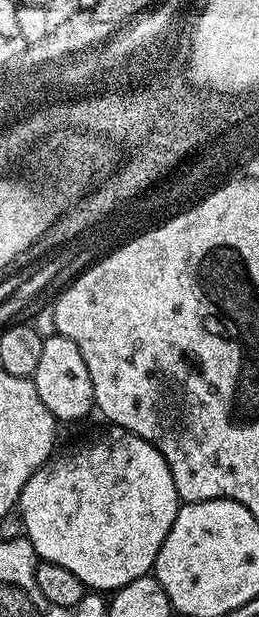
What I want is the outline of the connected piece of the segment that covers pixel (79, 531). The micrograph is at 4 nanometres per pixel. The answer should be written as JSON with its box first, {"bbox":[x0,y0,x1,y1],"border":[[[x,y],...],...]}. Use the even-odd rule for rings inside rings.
{"bbox":[19,428,179,591],"border":[[[119,428],[112,432],[95,438],[82,449],[58,452],[50,457],[27,479],[19,502],[23,533],[33,544],[33,552],[41,561],[67,567],[71,575],[79,575],[93,591],[116,591],[146,576],[157,561],[163,539],[167,539],[179,508],[175,479],[161,452],[139,435]]]}

